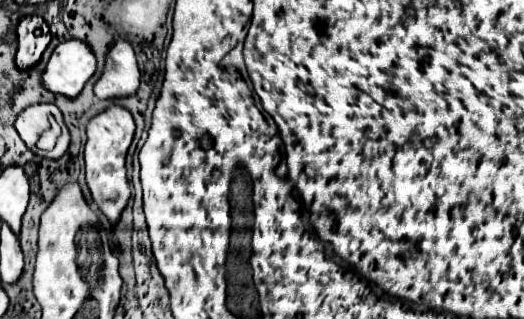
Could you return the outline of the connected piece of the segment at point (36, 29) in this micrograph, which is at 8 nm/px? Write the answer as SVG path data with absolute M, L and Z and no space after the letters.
M41 16L21 18L17 24L17 66L21 70L27 70L37 64L49 42L51 34Z

